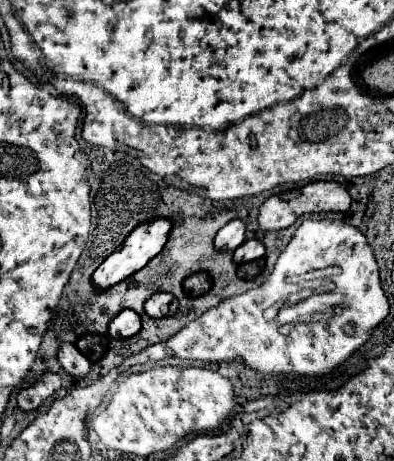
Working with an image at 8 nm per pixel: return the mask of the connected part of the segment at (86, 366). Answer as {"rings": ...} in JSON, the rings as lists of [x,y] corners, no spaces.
{"rings":[[[63,344],[57,358],[63,370],[73,378],[85,378],[91,370],[91,362],[73,344]]]}

